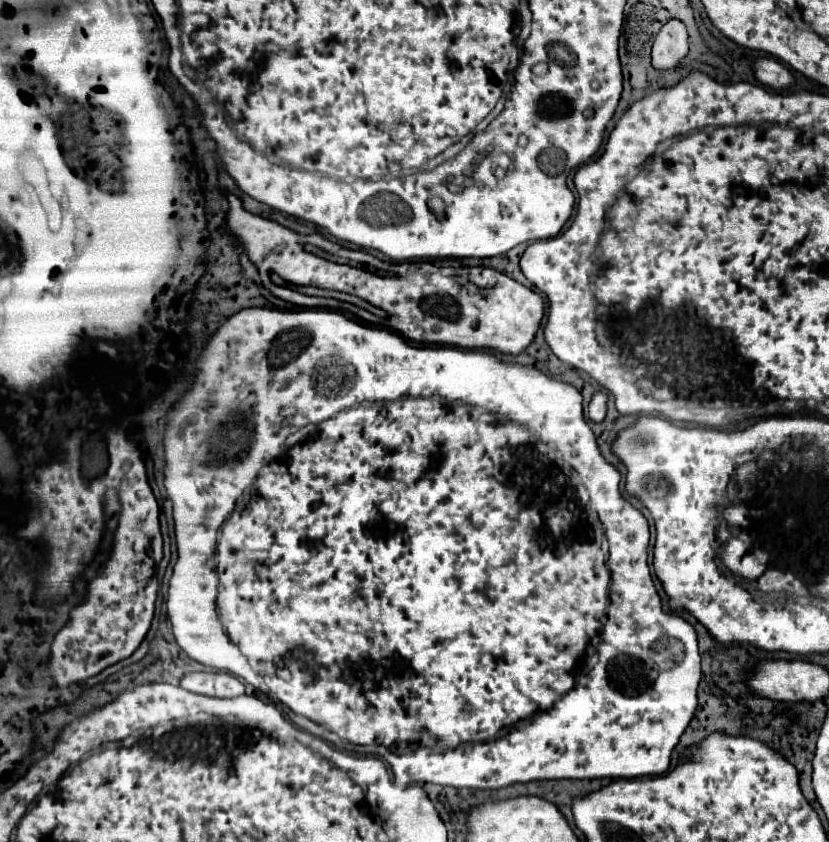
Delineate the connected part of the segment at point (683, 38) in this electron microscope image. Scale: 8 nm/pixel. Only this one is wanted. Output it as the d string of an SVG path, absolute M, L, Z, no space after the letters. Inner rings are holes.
M668 20L652 46L652 68L676 68L688 54L688 32L680 20Z

